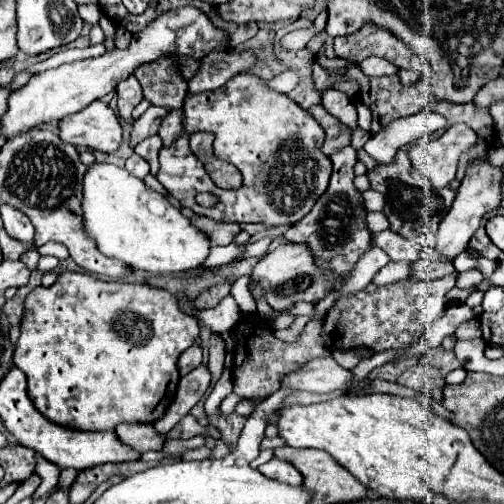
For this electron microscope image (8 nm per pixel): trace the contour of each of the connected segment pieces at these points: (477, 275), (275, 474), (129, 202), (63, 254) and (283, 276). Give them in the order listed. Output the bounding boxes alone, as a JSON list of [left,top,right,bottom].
[[457,268,483,288],[259,458,303,486],[81,162,209,272],[37,242,69,260],[251,242,337,312]]

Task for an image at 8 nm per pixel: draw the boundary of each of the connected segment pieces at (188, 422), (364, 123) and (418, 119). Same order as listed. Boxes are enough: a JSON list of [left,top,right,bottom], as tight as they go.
[[167,414,205,438],[357,102,371,132],[363,112,445,164]]

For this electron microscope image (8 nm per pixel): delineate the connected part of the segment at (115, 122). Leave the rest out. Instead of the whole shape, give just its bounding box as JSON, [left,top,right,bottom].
[61,100,125,152]

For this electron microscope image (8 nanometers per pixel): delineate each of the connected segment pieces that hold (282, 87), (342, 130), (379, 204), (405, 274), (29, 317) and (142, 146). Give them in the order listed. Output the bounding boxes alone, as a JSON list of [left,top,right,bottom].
[[265,72,299,92],[307,106,351,156],[363,190,385,212],[373,262,411,286],[13,272,199,432],[135,136,161,176]]

